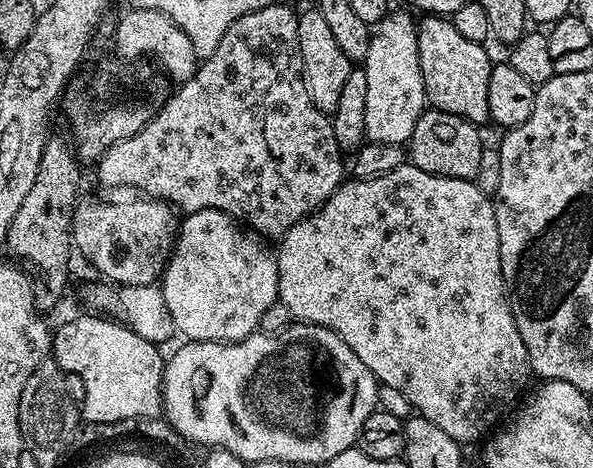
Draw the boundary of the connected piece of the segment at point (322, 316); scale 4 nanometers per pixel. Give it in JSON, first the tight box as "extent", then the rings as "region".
{"extent":[277,164,529,443],"region":[[[410,164],[401,165],[385,176],[344,180],[318,210],[289,227],[287,233],[278,239],[277,246],[278,301],[283,302],[285,308],[289,308],[292,319],[312,322],[314,326],[324,326],[337,332],[337,336],[341,336],[341,340],[345,340],[345,344],[349,344],[349,348],[357,352],[361,364],[365,364],[365,368],[373,372],[380,384],[397,388],[397,392],[405,396],[405,400],[411,405],[412,411],[417,412],[418,417],[433,420],[433,424],[449,432],[449,436],[453,436],[455,442],[478,443],[484,436],[490,435],[496,423],[520,401],[524,393],[523,385],[527,382],[527,374],[529,375],[527,349],[521,340],[521,332],[517,332],[511,303],[507,301],[507,286],[503,283],[495,203],[485,192],[481,192],[481,188],[476,186],[474,181],[433,176]]]}

